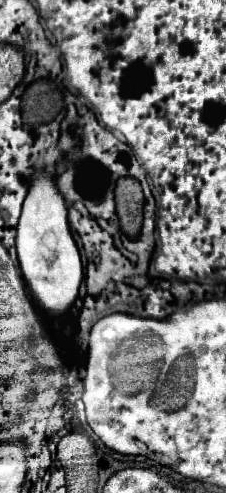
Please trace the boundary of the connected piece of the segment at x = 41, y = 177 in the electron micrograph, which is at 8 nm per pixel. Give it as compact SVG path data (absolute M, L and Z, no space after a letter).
M36 170L28 196L22 206L22 216L18 224L16 250L22 276L30 288L30 294L38 306L48 312L48 316L62 316L78 298L78 290L84 278L84 268L80 252L70 234L66 200L58 192L54 178Z

